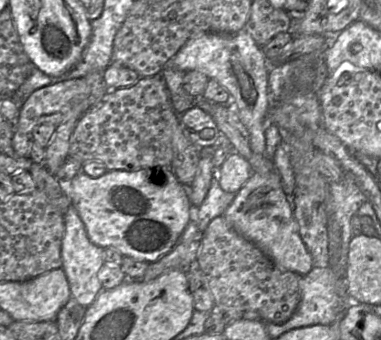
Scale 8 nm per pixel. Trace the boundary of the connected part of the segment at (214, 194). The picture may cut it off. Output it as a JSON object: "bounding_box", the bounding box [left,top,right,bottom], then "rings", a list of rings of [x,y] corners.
{"bounding_box":[190,178,236,232],"rings":[[[213,178],[207,196],[201,205],[191,207],[190,203],[190,221],[196,222],[200,232],[204,232],[214,218],[224,215],[235,197],[236,193],[223,191],[218,180]]]}

